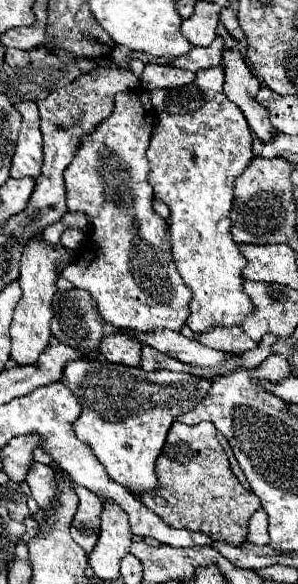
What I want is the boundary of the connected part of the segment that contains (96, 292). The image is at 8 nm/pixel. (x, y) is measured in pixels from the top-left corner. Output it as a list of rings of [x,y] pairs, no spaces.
[[[142,89],[142,91],[132,91],[132,93],[120,93],[116,97],[116,105],[114,105],[114,113],[104,119],[98,129],[94,133],[90,133],[90,137],[84,137],[82,139],[82,145],[78,147],[72,163],[66,167],[64,171],[64,187],[66,187],[66,207],[68,211],[84,211],[90,221],[92,221],[92,235],[90,235],[90,241],[84,249],[82,249],[82,259],[76,259],[76,263],[72,263],[70,267],[66,267],[62,271],[62,277],[66,277],[68,281],[72,281],[74,287],[78,289],[86,289],[92,299],[98,303],[98,311],[102,315],[102,319],[106,323],[110,323],[112,327],[130,327],[130,329],[136,329],[136,331],[154,331],[154,329],[172,329],[172,331],[180,331],[180,327],[184,325],[184,321],[188,319],[188,303],[192,299],[192,291],[190,287],[182,281],[176,265],[174,265],[174,257],[172,257],[172,249],[170,249],[170,231],[168,231],[168,223],[166,219],[162,219],[154,209],[152,209],[152,187],[148,183],[148,159],[146,159],[146,149],[150,145],[150,133],[152,133],[152,127],[156,123],[156,117],[154,117],[154,107],[150,103],[150,95]]]

